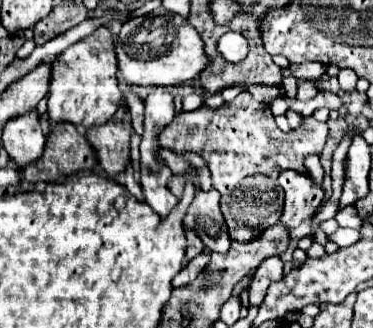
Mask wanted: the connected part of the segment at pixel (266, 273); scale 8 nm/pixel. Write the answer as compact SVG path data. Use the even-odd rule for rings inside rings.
M270 256L266 258L254 272L252 276L252 282L248 286L248 294L250 294L250 304L252 306L260 306L264 296L266 296L266 290L272 282L278 282L282 278L282 260L278 256Z

